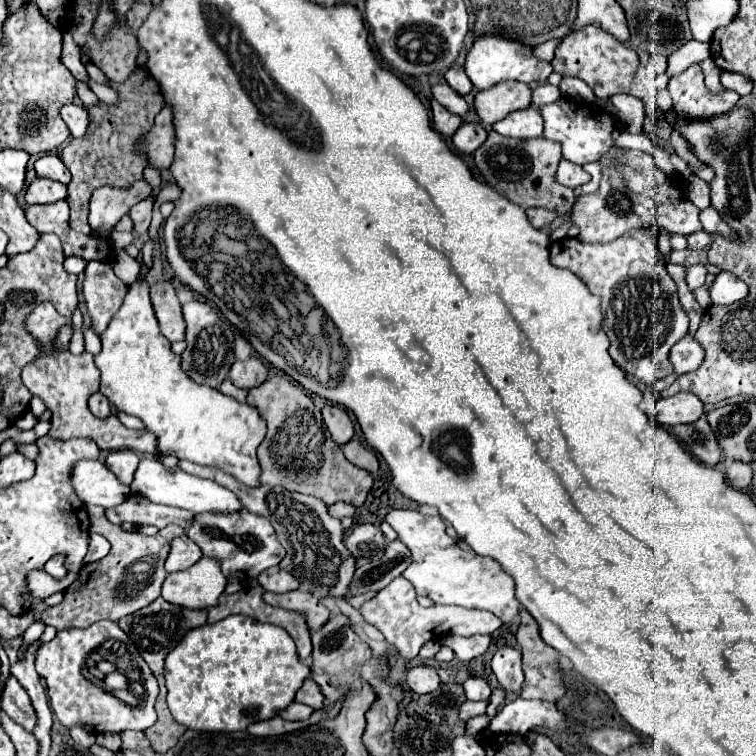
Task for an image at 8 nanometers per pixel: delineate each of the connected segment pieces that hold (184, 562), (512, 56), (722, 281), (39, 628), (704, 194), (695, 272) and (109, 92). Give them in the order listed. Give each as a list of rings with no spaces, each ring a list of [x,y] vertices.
[[[182,535],[172,541],[172,549],[166,559],[164,569],[166,569],[166,573],[182,571],[182,569],[188,569],[190,565],[194,565],[200,557],[202,557],[200,547],[196,543],[192,543],[186,535]]]
[[[484,35],[478,37],[472,45],[472,49],[466,55],[464,69],[468,77],[472,79],[474,89],[484,91],[488,87],[494,87],[500,81],[522,81],[522,83],[546,83],[546,79],[552,73],[552,65],[546,61],[540,61],[532,55],[532,49],[510,39],[494,37],[494,35]]]
[[[728,271],[718,273],[714,283],[708,287],[708,291],[712,303],[716,305],[730,305],[746,297],[746,285],[734,273]]]
[[[36,621],[36,623],[32,623],[28,629],[26,629],[26,633],[24,633],[24,643],[32,643],[32,641],[36,641],[42,633],[44,633],[44,623],[42,621]]]
[[[692,175],[682,184],[682,192],[686,199],[690,199],[700,210],[710,205],[710,187],[701,178]]]
[[[704,265],[686,267],[686,283],[688,283],[690,289],[702,287],[704,285],[704,279],[706,279],[706,267]]]
[[[90,78],[88,80],[88,83],[91,90],[97,95],[100,101],[103,101],[108,105],[117,105],[119,101],[119,95],[117,91],[115,91],[110,86],[102,86],[95,81],[92,81]]]

